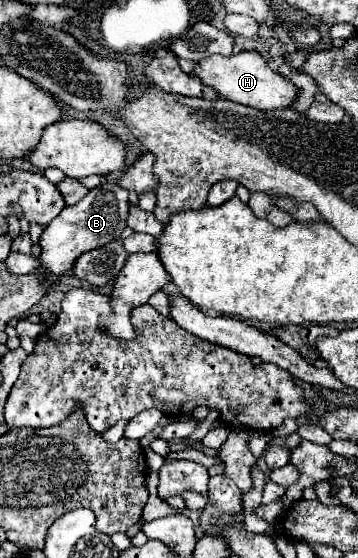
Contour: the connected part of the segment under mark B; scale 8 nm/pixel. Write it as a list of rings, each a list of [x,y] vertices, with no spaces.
[[[109,182],[89,190],[89,194],[81,198],[75,206],[65,206],[61,214],[45,226],[39,238],[41,254],[39,254],[37,270],[43,270],[43,274],[53,272],[53,276],[65,276],[65,278],[71,276],[71,268],[83,252],[101,248],[111,240],[119,240],[121,232],[127,226],[125,222],[127,222],[129,206],[131,204],[127,200],[127,192],[117,184],[109,184]]]

